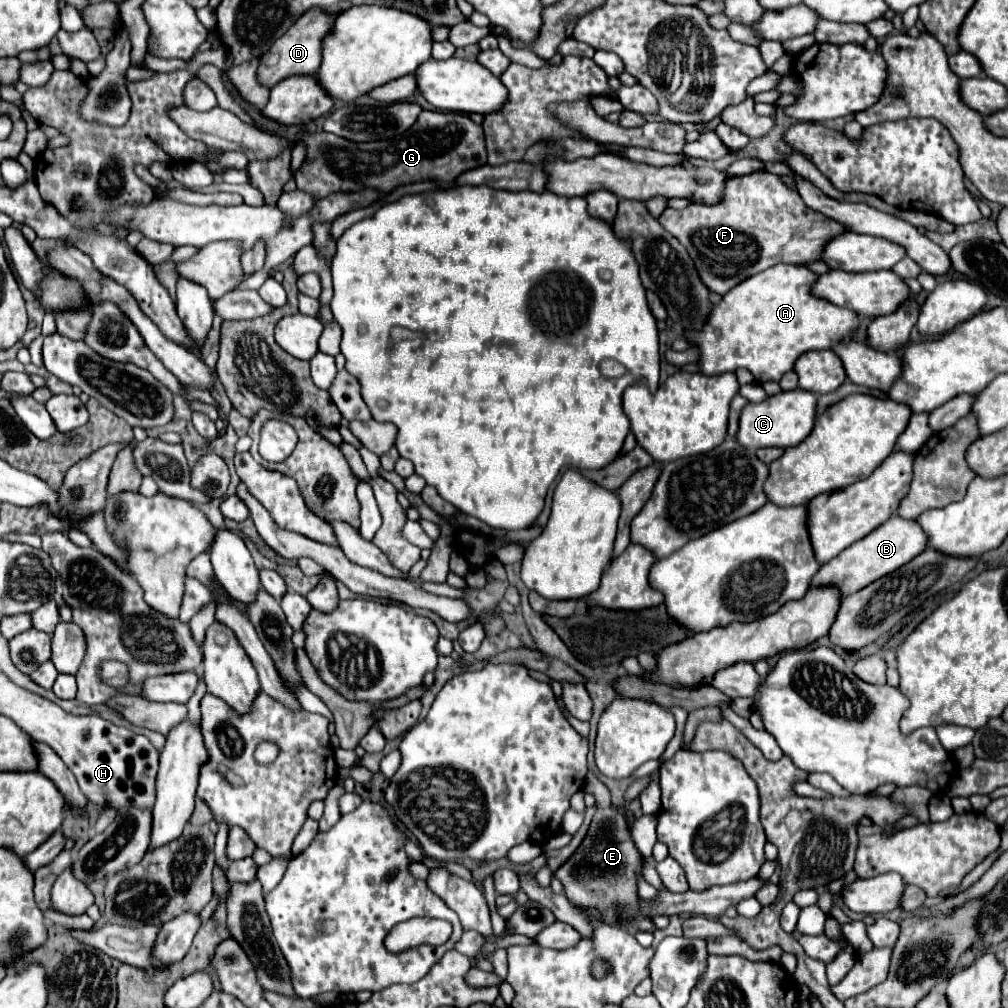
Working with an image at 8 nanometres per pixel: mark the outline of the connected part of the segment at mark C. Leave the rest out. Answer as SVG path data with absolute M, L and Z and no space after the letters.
M790 390L780 392L776 396L768 396L764 402L748 402L744 406L740 416L740 430L738 430L738 442L750 450L758 450L764 446L778 446L778 448L790 448L800 444L814 428L816 420L816 396L806 390Z

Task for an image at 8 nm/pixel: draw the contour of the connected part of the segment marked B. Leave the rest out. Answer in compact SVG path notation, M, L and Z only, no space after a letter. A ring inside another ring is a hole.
M894 514L892 518L888 518L888 522L884 522L884 526L878 526L872 534L868 534L868 538L862 538L854 546L846 548L834 560L822 564L818 574L812 580L812 586L834 584L842 590L844 596L850 596L850 594L858 592L862 586L868 586L874 580L878 580L886 574L892 574L894 570L898 570L900 566L904 566L906 562L916 558L920 552L924 552L926 546L928 546L928 536L920 528L920 524L916 520L906 520L906 518L900 518L898 514Z

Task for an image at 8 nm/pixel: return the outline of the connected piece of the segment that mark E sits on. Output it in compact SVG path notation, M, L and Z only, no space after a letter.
M588 770L586 774L584 792L596 798L596 814L576 854L566 864L562 864L554 874L562 880L564 894L574 906L608 908L610 904L618 904L620 910L630 910L632 906L636 906L638 900L636 872L640 870L644 858L634 846L624 814L610 804L610 790L592 774L592 770Z

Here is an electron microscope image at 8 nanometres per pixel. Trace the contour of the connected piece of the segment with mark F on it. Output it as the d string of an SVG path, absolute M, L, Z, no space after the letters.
M764 170L748 174L748 176L740 176L740 178L728 178L726 190L724 190L724 202L714 208L706 208L698 204L690 204L684 210L666 208L658 220L688 250L704 286L708 286L708 290L720 296L724 296L728 290L732 290L746 278L774 264L806 264L806 262L820 260L824 244L836 234L846 232L842 224L810 210L802 202L798 192L788 190L788 186L782 184L778 176L768 174Z

